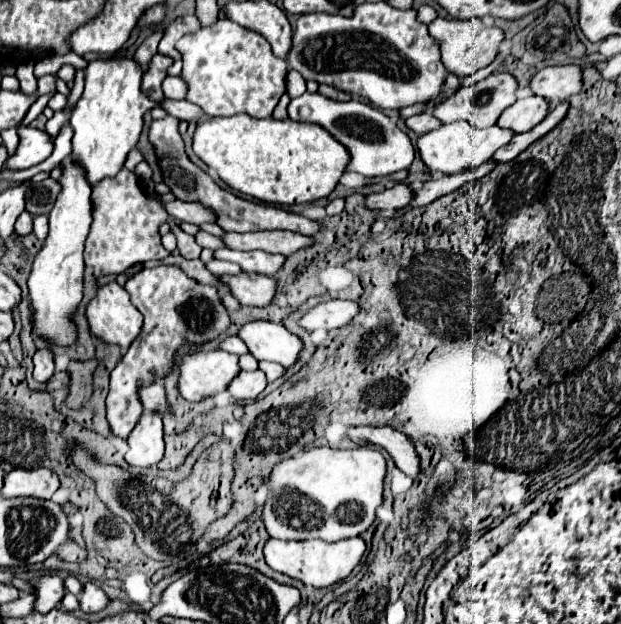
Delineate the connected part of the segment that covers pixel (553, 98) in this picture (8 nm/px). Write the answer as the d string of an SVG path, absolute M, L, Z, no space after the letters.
M550 66L532 78L532 90L550 102L562 102L582 90L582 66Z

